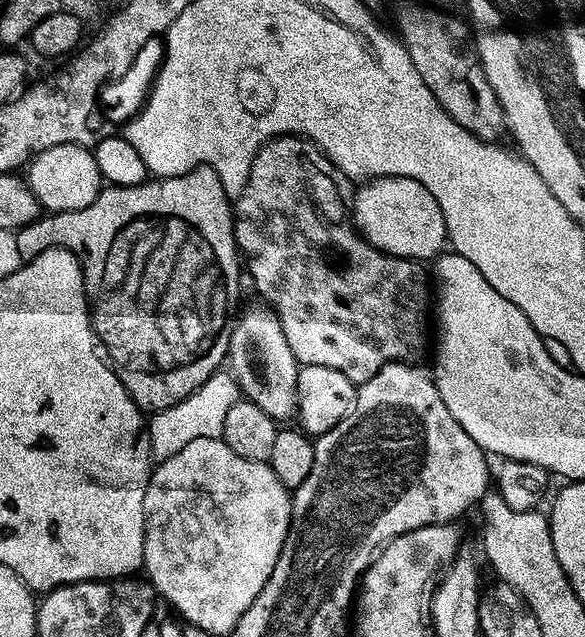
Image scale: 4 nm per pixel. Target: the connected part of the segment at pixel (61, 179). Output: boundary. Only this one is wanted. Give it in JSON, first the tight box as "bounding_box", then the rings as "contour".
{"bounding_box":[27,142,103,213],"contour":[[[81,142],[51,146],[47,150],[37,153],[28,161],[27,183],[35,198],[40,202],[42,209],[48,210],[50,213],[74,212],[75,210],[83,210],[87,206],[91,206],[91,202],[95,202],[95,198],[103,187],[103,177],[97,165],[96,155],[90,149],[88,152],[84,146],[85,144]]]}

